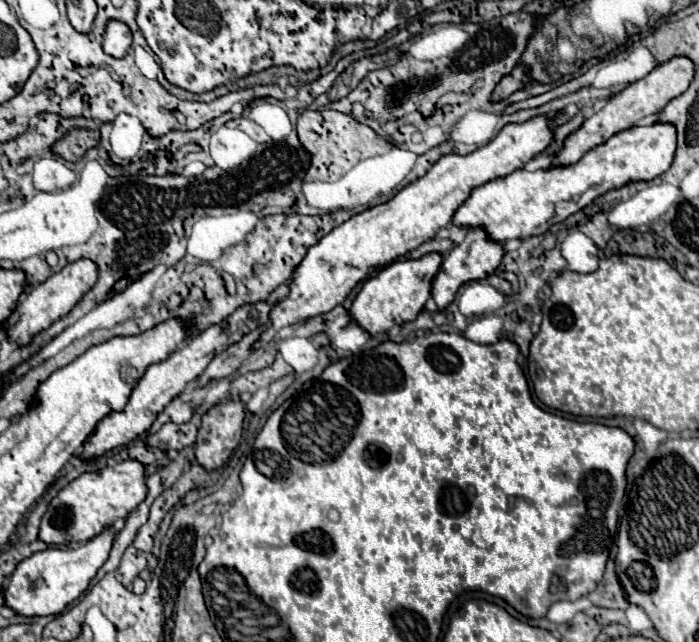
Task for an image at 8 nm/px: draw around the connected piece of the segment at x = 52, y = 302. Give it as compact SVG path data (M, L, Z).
M81 258L77 262L67 264L61 272L53 274L47 282L43 282L43 284L35 286L33 290L29 290L29 294L23 296L23 302L19 302L15 312L3 324L3 328L9 334L9 340L17 340L21 344L29 344L31 336L35 336L37 332L49 328L55 320L59 320L65 314L69 314L71 308L75 304L79 304L81 298L93 288L93 284L97 284L97 276L99 276L97 264L93 264L93 260L89 260L89 258Z

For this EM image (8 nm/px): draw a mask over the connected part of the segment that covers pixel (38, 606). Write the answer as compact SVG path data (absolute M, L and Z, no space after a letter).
M107 526L101 534L87 540L85 544L79 544L77 548L47 548L25 558L17 564L11 582L3 590L7 606L11 606L17 614L23 616L49 616L63 612L73 600L77 600L87 590L97 570L105 564L111 554L115 536L117 530L113 526Z

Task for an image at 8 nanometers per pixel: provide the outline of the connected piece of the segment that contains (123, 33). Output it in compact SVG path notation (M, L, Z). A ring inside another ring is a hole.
M109 20L105 28L105 40L103 40L103 50L109 56L123 58L127 50L131 48L131 30L125 22L119 20Z

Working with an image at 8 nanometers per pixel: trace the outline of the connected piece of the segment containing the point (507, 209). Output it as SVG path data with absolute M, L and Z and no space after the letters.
M653 122L647 126L633 126L629 130L623 130L619 134L615 134L609 142L589 150L579 162L569 164L569 166L553 166L553 168L545 168L545 170L535 170L535 172L527 172L527 170L517 170L511 172L509 176L491 180L479 188L475 188L471 192L471 196L461 204L461 208L455 212L453 222L455 224L463 224L463 226L481 226L487 230L489 238L497 240L497 242L507 242L511 238L529 238L529 236L537 236L547 232L553 224L563 222L567 216L583 210L585 206L593 204L593 200L613 188L621 188L629 182L649 182L661 174L665 174L671 164L673 164L673 156L677 150L677 128L673 128L673 124L669 122Z

